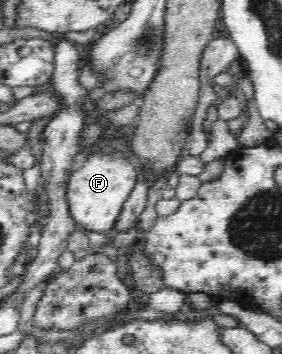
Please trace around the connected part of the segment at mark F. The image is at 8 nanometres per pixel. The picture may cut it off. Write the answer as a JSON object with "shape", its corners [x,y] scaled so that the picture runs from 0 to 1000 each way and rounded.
{"shape":[[[340,427],[312,452],[252,492],[238,523],[234,562],[248,607],[270,621],[277,644],[333,655],[383,655],[408,638],[454,554],[486,520],[496,486],[461,455],[457,435],[355,435]]]}

